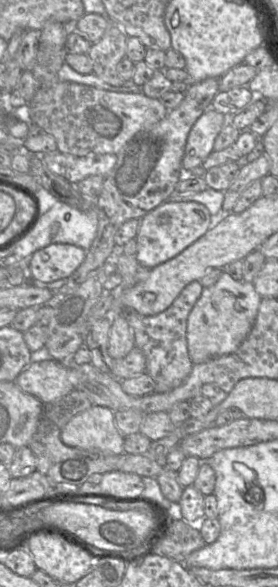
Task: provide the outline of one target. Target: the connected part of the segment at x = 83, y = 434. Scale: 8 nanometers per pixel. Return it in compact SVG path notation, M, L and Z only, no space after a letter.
M98 405L73 416L61 431L62 442L69 447L103 454L124 453L124 436L114 421L114 412Z

